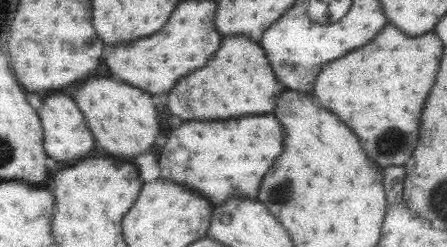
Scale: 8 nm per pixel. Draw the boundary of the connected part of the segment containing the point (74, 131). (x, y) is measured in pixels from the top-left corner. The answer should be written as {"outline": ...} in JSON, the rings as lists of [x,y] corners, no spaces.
{"outline":[[[57,94],[43,100],[39,108],[45,120],[45,148],[53,160],[87,158],[95,148],[95,140],[85,124],[85,118],[73,98]]]}

